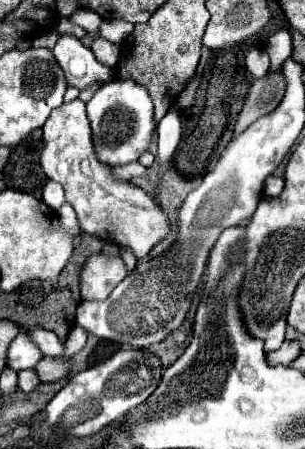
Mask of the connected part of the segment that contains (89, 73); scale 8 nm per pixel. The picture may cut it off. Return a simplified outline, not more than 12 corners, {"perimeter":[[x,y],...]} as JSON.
{"perimeter":[[73,34],[51,52],[69,86],[85,90],[115,78]]}

